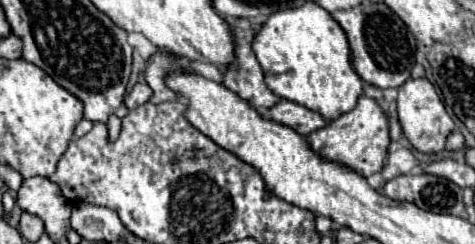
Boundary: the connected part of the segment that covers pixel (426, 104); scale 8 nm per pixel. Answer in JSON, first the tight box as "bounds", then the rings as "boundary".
{"bounds":[398,78,454,152],"boundary":[[[418,78],[418,80],[406,80],[400,88],[398,88],[398,116],[400,116],[400,124],[404,130],[404,136],[410,140],[410,144],[420,150],[420,152],[442,152],[446,148],[446,138],[454,132],[454,122],[448,116],[440,96],[436,94],[434,86],[426,80],[426,78]]]}

